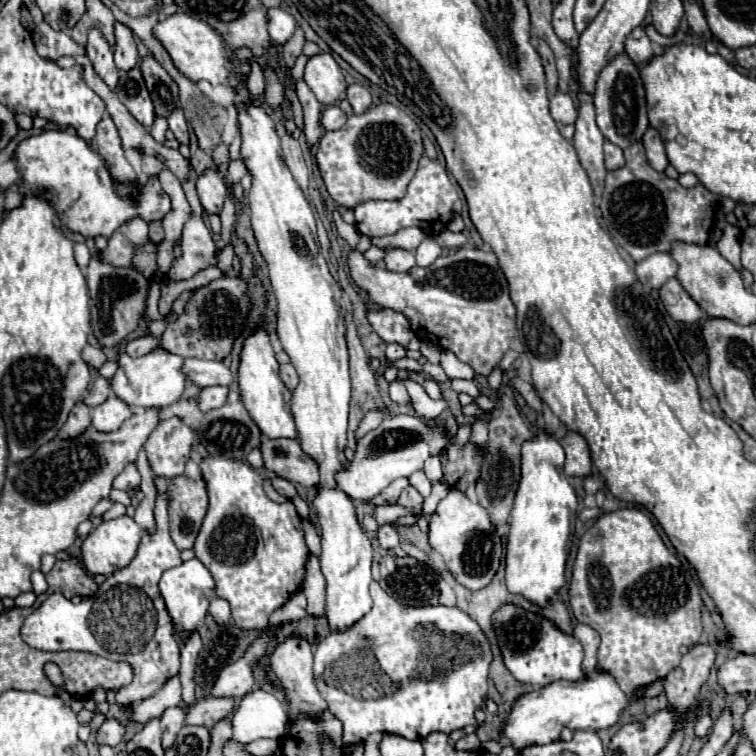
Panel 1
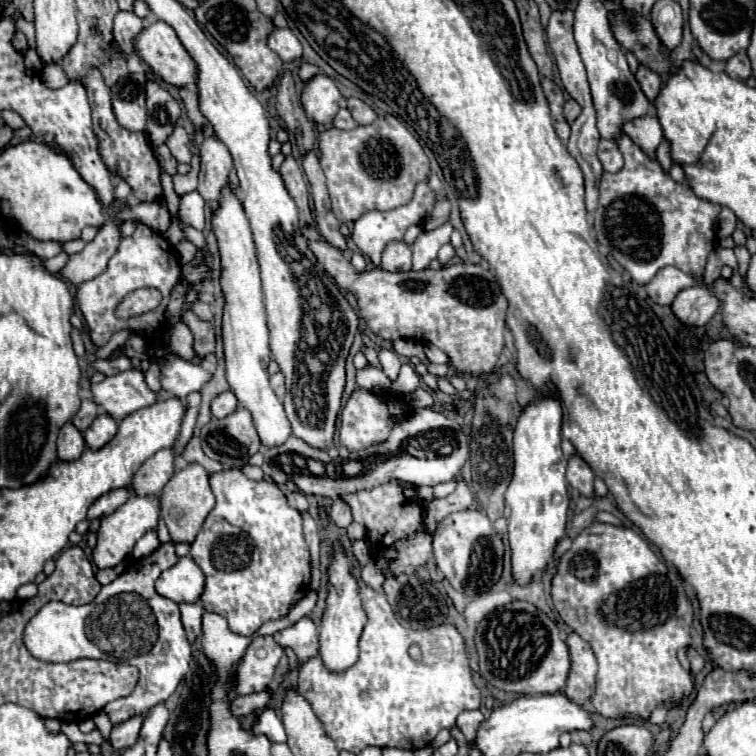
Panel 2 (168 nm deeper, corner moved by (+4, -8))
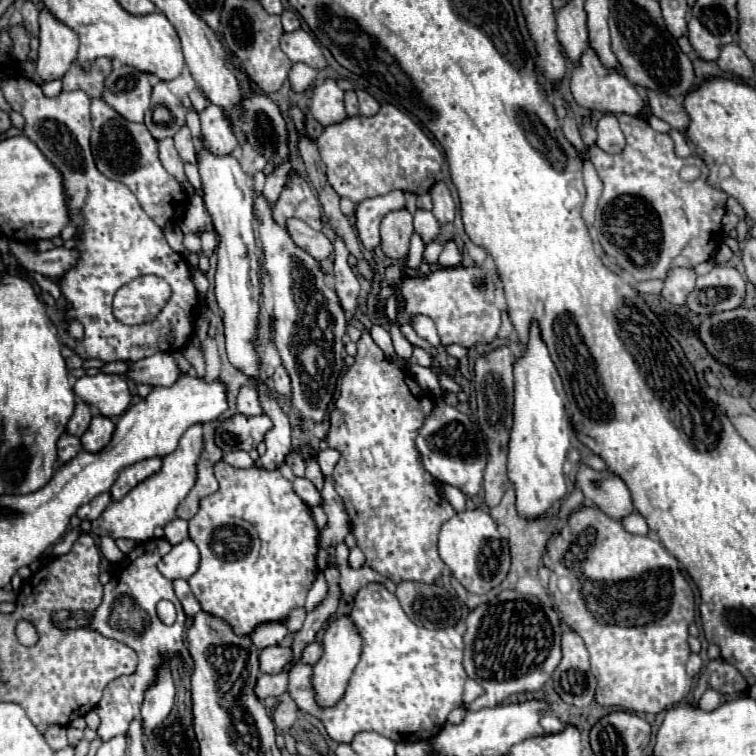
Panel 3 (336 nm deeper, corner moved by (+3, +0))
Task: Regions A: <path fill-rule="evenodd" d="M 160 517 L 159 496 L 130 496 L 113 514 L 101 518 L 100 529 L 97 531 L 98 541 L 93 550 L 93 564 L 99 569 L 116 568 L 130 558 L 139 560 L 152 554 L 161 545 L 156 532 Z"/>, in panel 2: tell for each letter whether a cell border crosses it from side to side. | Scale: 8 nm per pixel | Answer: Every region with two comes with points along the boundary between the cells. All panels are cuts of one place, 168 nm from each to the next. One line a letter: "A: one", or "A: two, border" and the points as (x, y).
A: two, border (155, 531), (153, 529), (148, 531), (133, 546), (131, 557)

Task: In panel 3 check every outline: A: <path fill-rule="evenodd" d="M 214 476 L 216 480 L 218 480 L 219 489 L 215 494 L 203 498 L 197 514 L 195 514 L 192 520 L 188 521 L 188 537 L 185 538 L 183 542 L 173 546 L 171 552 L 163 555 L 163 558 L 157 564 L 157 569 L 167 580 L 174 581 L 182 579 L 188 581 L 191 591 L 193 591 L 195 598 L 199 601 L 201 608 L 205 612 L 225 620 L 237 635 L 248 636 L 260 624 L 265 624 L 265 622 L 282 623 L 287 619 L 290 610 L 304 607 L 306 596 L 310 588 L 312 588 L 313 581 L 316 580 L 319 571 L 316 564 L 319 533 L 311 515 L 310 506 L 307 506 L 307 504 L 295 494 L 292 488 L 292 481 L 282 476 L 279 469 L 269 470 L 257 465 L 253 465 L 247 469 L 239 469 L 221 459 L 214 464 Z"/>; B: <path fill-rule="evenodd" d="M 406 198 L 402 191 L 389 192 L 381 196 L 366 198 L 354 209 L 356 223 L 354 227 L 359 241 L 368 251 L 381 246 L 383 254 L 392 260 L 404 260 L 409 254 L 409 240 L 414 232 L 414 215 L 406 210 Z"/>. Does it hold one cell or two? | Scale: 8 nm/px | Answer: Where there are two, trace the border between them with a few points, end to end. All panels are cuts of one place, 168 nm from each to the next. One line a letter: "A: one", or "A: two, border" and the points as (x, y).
A: two, border (187, 537), (192, 541), (199, 553), (198, 567), (188, 580)
B: two, border (405, 209), (401, 208), (391, 211), (380, 222), (380, 244)

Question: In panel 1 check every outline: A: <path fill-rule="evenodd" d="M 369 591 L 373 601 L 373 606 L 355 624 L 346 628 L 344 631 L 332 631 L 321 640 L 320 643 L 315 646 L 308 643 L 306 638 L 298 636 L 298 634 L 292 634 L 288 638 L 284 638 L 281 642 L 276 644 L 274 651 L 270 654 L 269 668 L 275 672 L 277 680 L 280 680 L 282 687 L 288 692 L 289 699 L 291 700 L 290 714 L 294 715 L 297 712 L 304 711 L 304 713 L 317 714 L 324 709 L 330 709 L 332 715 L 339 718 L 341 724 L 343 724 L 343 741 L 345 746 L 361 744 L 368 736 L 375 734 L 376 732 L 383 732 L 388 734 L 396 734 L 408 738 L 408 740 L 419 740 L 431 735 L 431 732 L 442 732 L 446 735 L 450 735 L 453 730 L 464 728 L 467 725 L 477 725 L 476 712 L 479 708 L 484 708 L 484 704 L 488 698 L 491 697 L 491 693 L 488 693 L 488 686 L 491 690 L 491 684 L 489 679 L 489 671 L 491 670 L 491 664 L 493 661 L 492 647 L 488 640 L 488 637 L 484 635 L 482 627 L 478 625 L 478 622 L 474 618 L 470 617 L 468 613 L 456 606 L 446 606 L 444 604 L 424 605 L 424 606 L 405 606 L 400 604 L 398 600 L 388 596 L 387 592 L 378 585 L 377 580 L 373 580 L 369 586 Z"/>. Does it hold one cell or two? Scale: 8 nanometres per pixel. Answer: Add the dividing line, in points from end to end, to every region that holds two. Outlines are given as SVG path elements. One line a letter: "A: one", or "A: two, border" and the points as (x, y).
A: two, border (314, 646), (312, 659), (313, 681), (327, 708)

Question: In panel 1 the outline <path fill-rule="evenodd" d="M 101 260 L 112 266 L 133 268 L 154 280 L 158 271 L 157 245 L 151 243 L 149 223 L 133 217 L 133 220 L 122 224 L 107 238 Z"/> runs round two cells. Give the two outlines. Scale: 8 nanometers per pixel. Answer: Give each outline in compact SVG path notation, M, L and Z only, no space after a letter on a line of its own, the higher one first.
M133 217L107 238L107 247L101 253L101 260L112 266L133 268L137 249L148 243L151 243L149 223L140 217Z
M148 243L137 249L134 256L133 269L142 272L146 278L154 280L158 271L157 266L157 245Z

